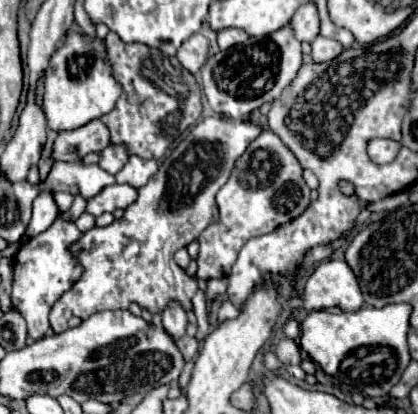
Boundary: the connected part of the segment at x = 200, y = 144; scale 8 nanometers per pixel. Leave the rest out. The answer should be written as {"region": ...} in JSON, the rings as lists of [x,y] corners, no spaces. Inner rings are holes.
{"region":[[[204,118],[200,124],[196,124],[190,134],[164,158],[160,170],[148,180],[148,184],[138,190],[138,200],[126,208],[124,218],[114,220],[106,228],[92,228],[78,240],[78,258],[84,266],[84,274],[52,306],[50,324],[54,332],[64,332],[72,316],[86,320],[102,310],[128,310],[132,302],[136,302],[140,308],[146,308],[150,314],[162,314],[162,308],[176,300],[186,312],[190,312],[198,284],[174,262],[174,254],[176,250],[188,246],[192,240],[198,240],[202,230],[206,230],[210,224],[218,222],[218,206],[214,196],[226,184],[234,162],[244,154],[248,144],[258,138],[262,130],[264,128],[252,120],[234,122],[226,118]]]}

